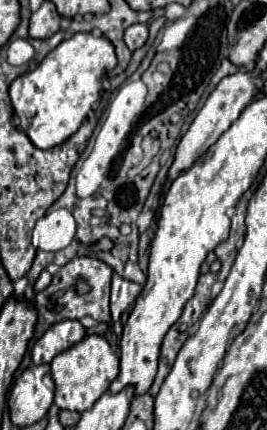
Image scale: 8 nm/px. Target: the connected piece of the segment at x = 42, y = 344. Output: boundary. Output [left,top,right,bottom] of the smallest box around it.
[31,320,87,364]

